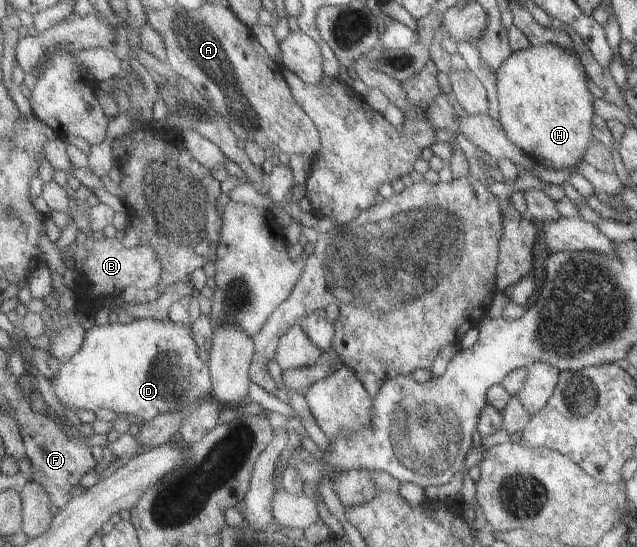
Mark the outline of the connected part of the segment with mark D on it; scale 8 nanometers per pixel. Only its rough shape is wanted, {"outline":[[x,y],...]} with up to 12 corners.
{"outline":[[190,324],[94,326],[50,379],[65,410],[151,422],[212,397]]}

